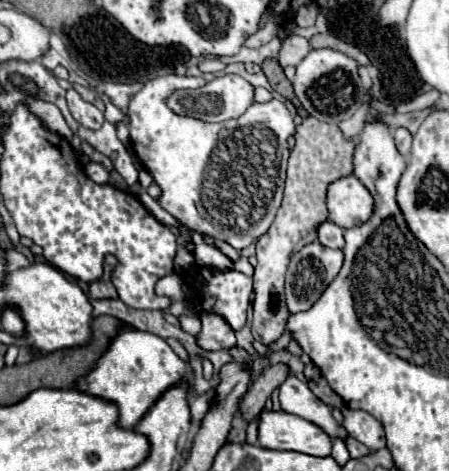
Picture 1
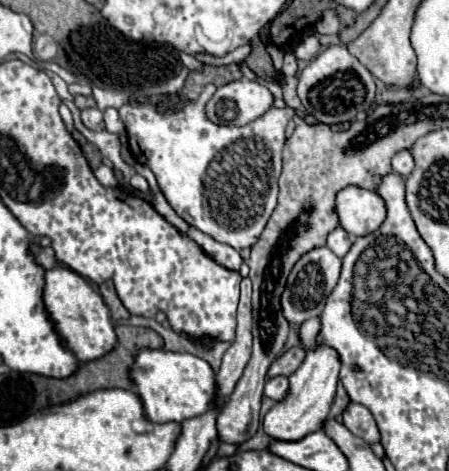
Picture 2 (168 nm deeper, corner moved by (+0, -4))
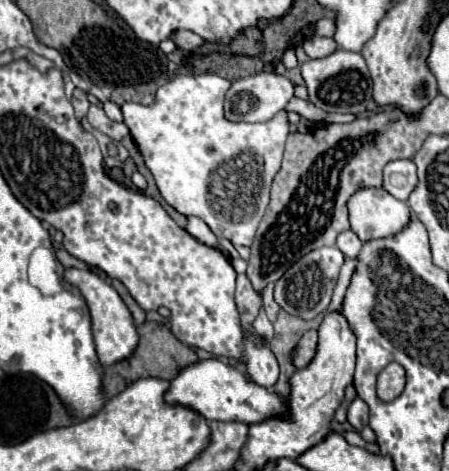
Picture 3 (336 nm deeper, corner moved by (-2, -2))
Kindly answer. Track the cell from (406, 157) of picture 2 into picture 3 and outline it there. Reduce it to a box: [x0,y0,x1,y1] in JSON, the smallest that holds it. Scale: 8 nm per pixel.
[383,159,417,201]

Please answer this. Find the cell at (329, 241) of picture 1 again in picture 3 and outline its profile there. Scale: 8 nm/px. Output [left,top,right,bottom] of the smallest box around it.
[337,231,363,257]

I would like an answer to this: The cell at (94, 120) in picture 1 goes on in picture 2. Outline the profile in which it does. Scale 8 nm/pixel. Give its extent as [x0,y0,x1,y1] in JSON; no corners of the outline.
[81,109,105,131]

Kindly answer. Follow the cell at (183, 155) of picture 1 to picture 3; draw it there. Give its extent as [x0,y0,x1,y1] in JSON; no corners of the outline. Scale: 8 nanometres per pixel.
[121,73,289,247]

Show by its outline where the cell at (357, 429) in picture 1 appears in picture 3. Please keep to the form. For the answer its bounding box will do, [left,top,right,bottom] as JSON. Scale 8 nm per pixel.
[347,399,369,431]

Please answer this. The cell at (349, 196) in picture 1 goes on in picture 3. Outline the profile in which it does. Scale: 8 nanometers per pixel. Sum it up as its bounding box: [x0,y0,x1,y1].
[347,189,411,241]

